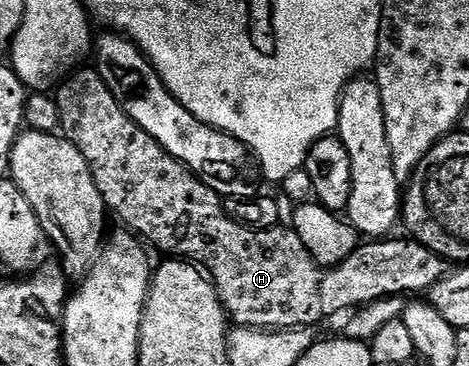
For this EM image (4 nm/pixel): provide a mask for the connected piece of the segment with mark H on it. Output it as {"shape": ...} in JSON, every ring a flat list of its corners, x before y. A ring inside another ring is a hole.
{"shape":[[83,68,75,69,73,73,57,87,56,101,60,108,60,120,62,121,60,130,66,139,82,153,84,160,88,160,88,168,92,172,92,180,96,180,96,188,100,188,100,196,104,200,107,211,109,211,113,217,115,214,115,216,126,225,123,227,129,228,139,239,145,240,147,243,150,241,160,253,166,254,162,256,177,256,179,259,193,260,197,263,208,275,210,281,213,282,214,289,218,291,218,299,222,301,222,307,226,309,229,321,233,323,233,325,235,322,235,327,252,326,256,330,296,330,299,328,314,328,317,327,317,322,322,322,325,318,330,318,333,314,338,314,341,310,348,309,349,306,361,308,369,306,372,302,379,302,380,299,389,298,391,296,425,295,439,280,441,280,441,278,446,277,448,273,447,259,440,257,436,252,429,250,427,246,422,246,419,242,413,241,406,236,403,236,403,238,394,238,395,236,390,236,385,240,367,241,365,244,359,245,358,249,353,250,339,266,327,268,314,263,312,256,304,248,300,236,292,228,286,228,286,230,278,230,279,228,247,228,243,223,231,217,231,215,230,219,229,216,226,215,225,208,222,207,223,199,218,193,204,185,183,162,176,160,164,148,160,148,160,144,156,144,156,140,152,140,152,136,148,136,148,132,144,132,144,128,137,126,137,124,127,116,124,112,124,108,112,96,108,84,104,84,104,80,98,74,97,69,82,69]]}

